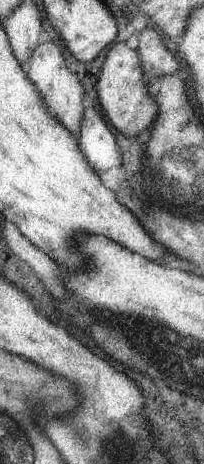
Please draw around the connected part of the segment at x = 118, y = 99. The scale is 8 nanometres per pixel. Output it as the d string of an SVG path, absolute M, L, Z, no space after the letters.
M117 43L109 50L96 84L96 103L102 108L102 112L105 112L105 118L109 120L108 124L114 126L127 138L139 136L145 128L150 128L157 116L158 106L148 93L147 79L136 49Z

